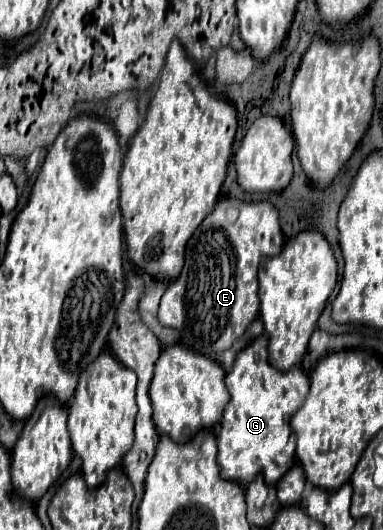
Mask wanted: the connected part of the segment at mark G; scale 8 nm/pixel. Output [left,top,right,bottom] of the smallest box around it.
[217,335,309,485]

